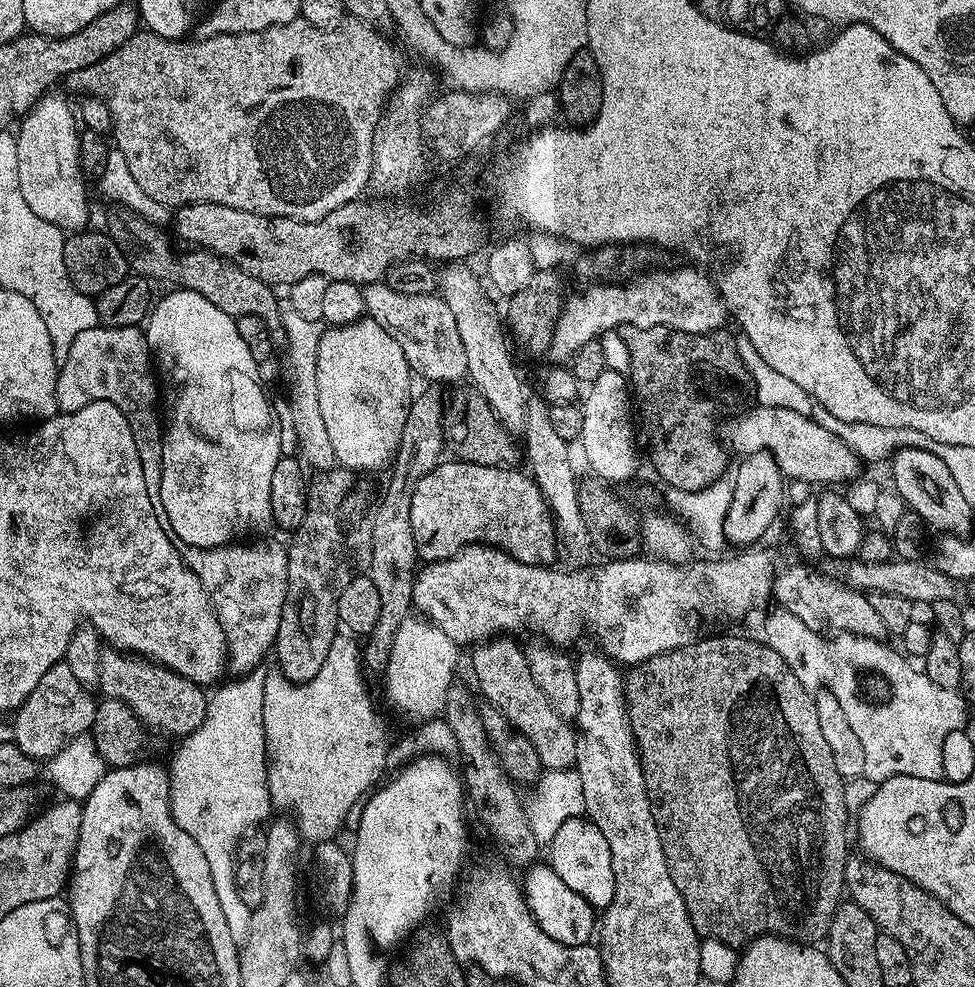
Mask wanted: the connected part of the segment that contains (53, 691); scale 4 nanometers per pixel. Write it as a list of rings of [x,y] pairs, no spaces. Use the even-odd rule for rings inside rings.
[[[65,662],[50,666],[50,670],[42,674],[38,686],[34,686],[34,690],[21,702],[19,708],[15,709],[11,717],[13,720],[10,736],[18,746],[18,750],[22,750],[22,754],[31,756],[37,762],[44,762],[53,757],[56,752],[62,751],[76,736],[85,735],[92,727],[98,703],[97,697],[95,695],[92,697],[88,692],[91,691],[85,685],[80,684],[78,678],[74,678],[72,669]]]

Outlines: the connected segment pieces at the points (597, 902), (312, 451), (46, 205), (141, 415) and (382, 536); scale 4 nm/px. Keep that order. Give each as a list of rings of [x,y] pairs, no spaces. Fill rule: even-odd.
[[[587,818],[567,820],[558,826],[558,834],[554,834],[550,845],[552,860],[550,866],[593,909],[603,910],[610,906],[614,898],[614,866],[610,846],[606,838]]]
[[[290,306],[285,307],[281,314],[282,326],[286,328],[288,345],[288,368],[292,371],[292,389],[288,392],[292,421],[294,422],[294,443],[298,449],[298,456],[309,469],[325,470],[334,468],[338,464],[333,443],[330,442],[329,431],[322,410],[318,402],[318,382],[315,381],[315,366],[318,358],[318,348],[322,328],[317,321],[302,318],[298,310]],[[312,467],[312,468],[311,468]]]
[[[45,94],[41,96],[36,101],[35,106],[19,121],[18,127],[15,129],[16,149],[18,150],[18,186],[20,187],[22,198],[26,198],[26,206],[30,206],[30,210],[34,210],[34,214],[38,214],[38,218],[42,218],[51,224],[57,224],[65,233],[71,234],[81,231],[87,225],[84,223],[88,220],[88,188],[84,185],[84,172],[80,169],[80,136],[76,133],[76,128],[78,129],[77,113],[74,111],[73,105],[71,108],[62,97],[52,95]]]
[[[97,326],[82,330],[70,346],[70,354],[56,373],[56,407],[60,412],[73,412],[92,400],[116,404],[134,434],[134,446],[142,462],[142,478],[146,478],[146,494],[159,501],[162,478],[162,416],[156,413],[158,380],[154,375],[154,360],[150,355],[148,337],[139,327],[106,328]]]
[[[424,392],[420,397],[418,395],[411,401],[409,406],[408,420],[405,423],[404,433],[401,434],[399,451],[395,455],[394,463],[390,468],[388,478],[388,489],[386,490],[386,503],[381,508],[379,519],[376,520],[376,529],[373,530],[373,562],[370,569],[370,575],[374,582],[374,587],[378,589],[378,598],[382,602],[382,611],[378,614],[378,626],[374,626],[372,632],[367,633],[365,643],[362,648],[362,664],[369,673],[383,673],[388,667],[390,650],[394,638],[398,634],[398,626],[402,626],[404,620],[409,619],[413,611],[412,595],[416,585],[416,573],[418,568],[418,557],[416,554],[416,543],[414,542],[414,530],[410,526],[410,502],[414,498],[414,490],[426,474],[430,474],[442,463],[442,457],[446,452],[446,441],[444,438],[444,409],[446,407],[445,397],[439,396],[436,392]]]

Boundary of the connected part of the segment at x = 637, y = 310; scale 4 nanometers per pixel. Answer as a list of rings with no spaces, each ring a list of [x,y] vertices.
[[[676,266],[671,270],[648,270],[636,276],[631,288],[611,288],[608,283],[596,282],[577,296],[565,299],[560,317],[554,326],[550,347],[553,361],[568,362],[586,342],[599,338],[604,332],[619,330],[623,324],[639,328],[673,328],[676,332],[702,334],[723,329],[730,313],[715,284],[703,271],[692,266]]]

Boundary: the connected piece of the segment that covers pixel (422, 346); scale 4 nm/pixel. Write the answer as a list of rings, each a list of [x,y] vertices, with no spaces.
[[[387,282],[366,284],[363,289],[367,315],[380,323],[401,344],[406,362],[419,379],[421,376],[424,380],[455,385],[467,377],[468,359],[462,338],[458,335],[458,322],[454,322],[450,306],[446,306],[439,295],[402,294],[395,292]]]

